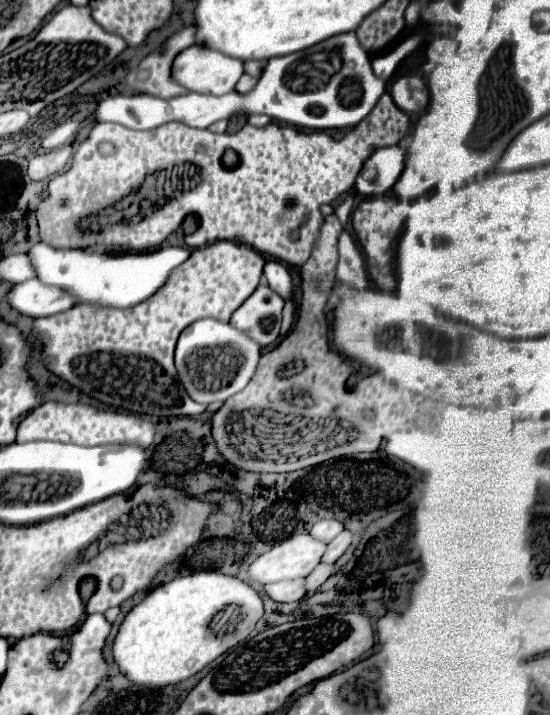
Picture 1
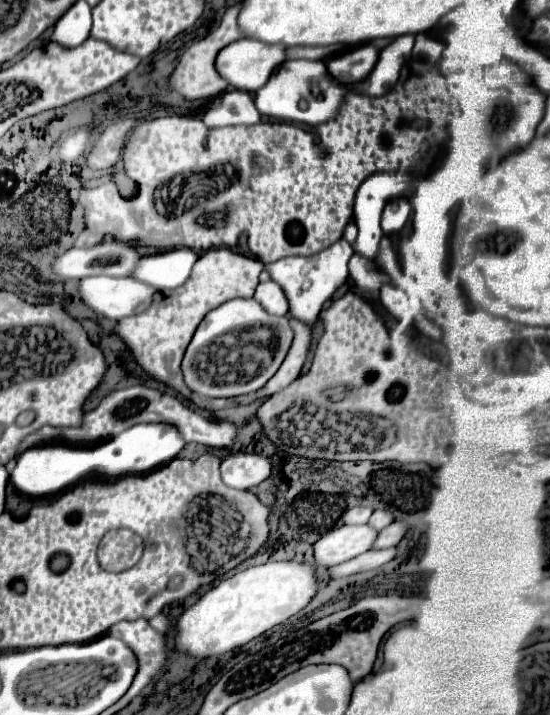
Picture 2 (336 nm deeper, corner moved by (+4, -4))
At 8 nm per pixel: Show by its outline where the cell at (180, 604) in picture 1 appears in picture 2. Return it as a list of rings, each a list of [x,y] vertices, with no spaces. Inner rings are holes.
[[[278,561],[248,567],[216,583],[200,597],[198,603],[184,609],[176,621],[176,649],[206,659],[242,647],[254,637],[260,637],[268,629],[300,613],[316,597],[318,587],[316,569],[308,563]]]

